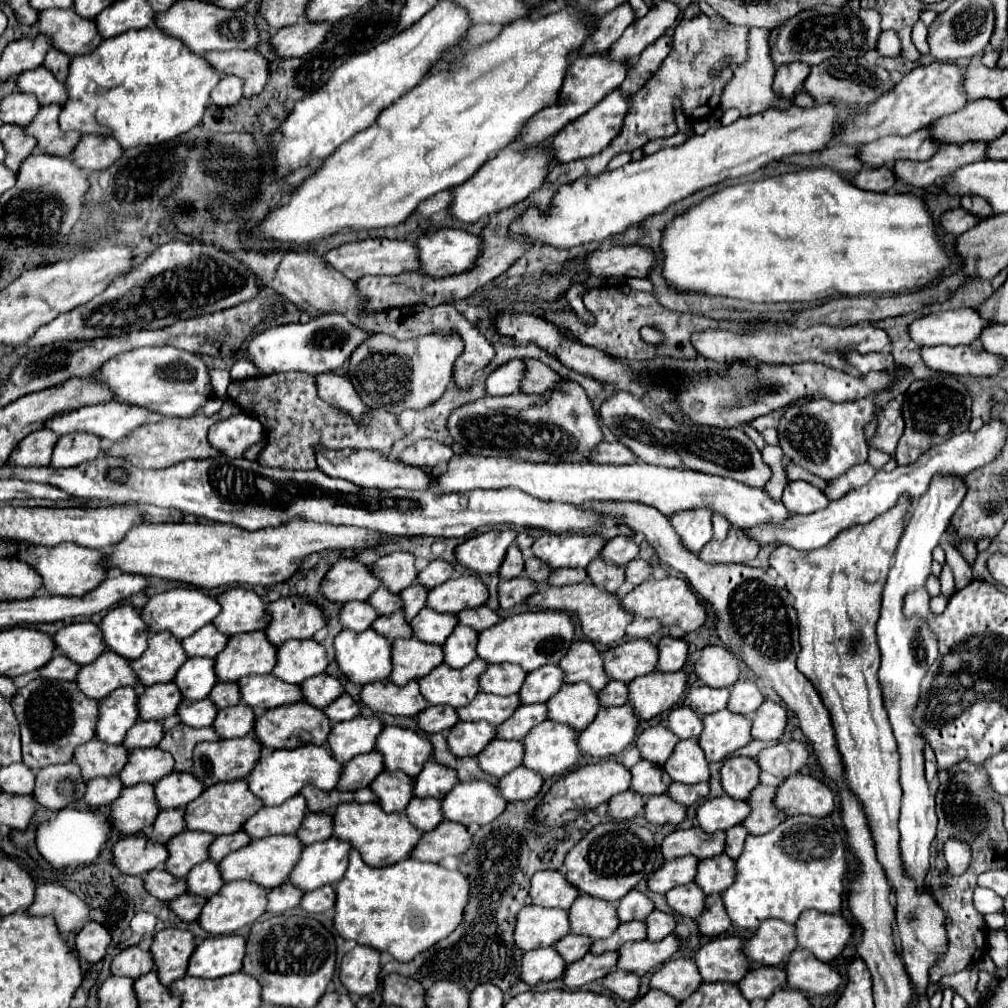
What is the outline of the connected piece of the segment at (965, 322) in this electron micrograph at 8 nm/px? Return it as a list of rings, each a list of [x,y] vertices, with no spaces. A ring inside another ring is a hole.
[[[965,307],[921,317],[909,325],[909,335],[917,345],[971,345],[989,325],[991,321]]]

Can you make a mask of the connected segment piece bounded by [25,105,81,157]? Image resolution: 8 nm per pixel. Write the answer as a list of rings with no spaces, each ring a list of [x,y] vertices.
[[[45,105],[39,109],[37,117],[25,127],[25,133],[37,139],[37,149],[45,151],[47,155],[59,155],[59,157],[69,157],[77,141],[81,139],[79,133],[67,131],[63,133],[59,129],[57,137],[57,117],[61,113],[61,105]]]

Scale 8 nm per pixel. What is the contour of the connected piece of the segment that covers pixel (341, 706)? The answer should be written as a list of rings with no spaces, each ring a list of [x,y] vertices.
[[[341,695],[337,697],[335,701],[331,701],[325,709],[323,709],[325,717],[331,721],[331,723],[339,723],[339,721],[347,721],[347,719],[353,719],[357,713],[359,713],[359,705],[349,697],[349,695]]]

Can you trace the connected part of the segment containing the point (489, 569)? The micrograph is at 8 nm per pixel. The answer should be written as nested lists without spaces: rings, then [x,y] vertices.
[[[511,529],[475,535],[455,547],[455,559],[477,575],[493,575],[499,571],[505,551],[513,543],[515,535],[517,533]]]

